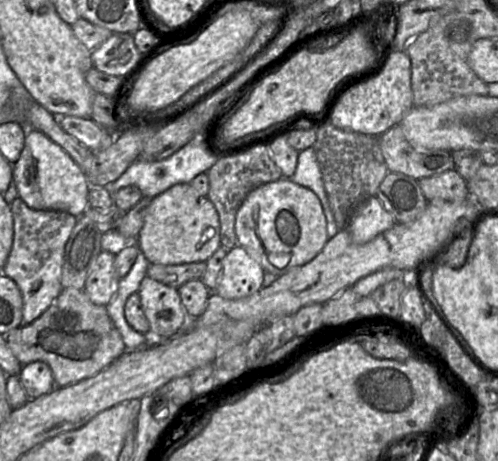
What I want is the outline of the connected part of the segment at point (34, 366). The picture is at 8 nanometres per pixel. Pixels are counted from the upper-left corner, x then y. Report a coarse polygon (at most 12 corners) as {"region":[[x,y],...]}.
{"region":[[41,361],[23,365],[18,377],[28,399],[56,387]]}

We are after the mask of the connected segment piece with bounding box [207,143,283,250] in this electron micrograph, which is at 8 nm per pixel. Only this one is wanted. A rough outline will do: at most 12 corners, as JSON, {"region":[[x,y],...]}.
{"region":[[269,144],[222,152],[207,171],[221,246],[238,245],[245,197],[283,176]]}

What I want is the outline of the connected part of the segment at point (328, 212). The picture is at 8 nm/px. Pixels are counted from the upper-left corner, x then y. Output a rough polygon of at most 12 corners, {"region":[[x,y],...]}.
{"region":[[313,147],[299,152],[296,184],[312,190],[320,200],[328,240],[336,225],[322,172]]}

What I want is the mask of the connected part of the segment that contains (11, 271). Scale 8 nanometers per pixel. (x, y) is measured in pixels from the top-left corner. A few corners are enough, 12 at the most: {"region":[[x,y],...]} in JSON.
{"region":[[11,203],[2,274],[21,292],[23,326],[61,293],[78,218]]}

